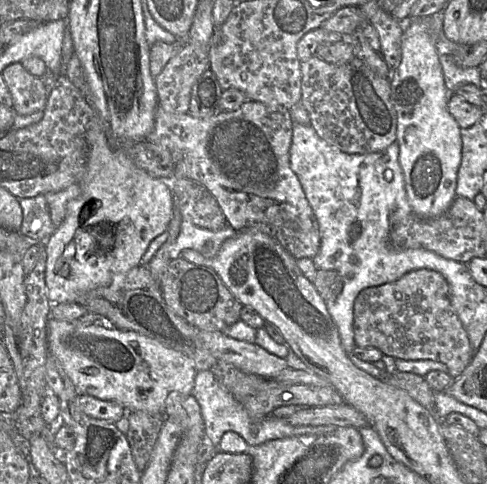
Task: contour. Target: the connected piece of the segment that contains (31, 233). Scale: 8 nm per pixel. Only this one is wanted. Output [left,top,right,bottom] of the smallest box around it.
[19,195,55,243]

